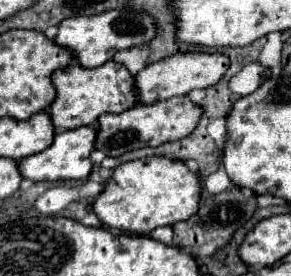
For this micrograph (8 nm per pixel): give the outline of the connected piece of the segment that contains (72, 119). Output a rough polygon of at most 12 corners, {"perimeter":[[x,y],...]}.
{"perimeter":[[126,65],[54,71],[56,129],[138,105]]}

